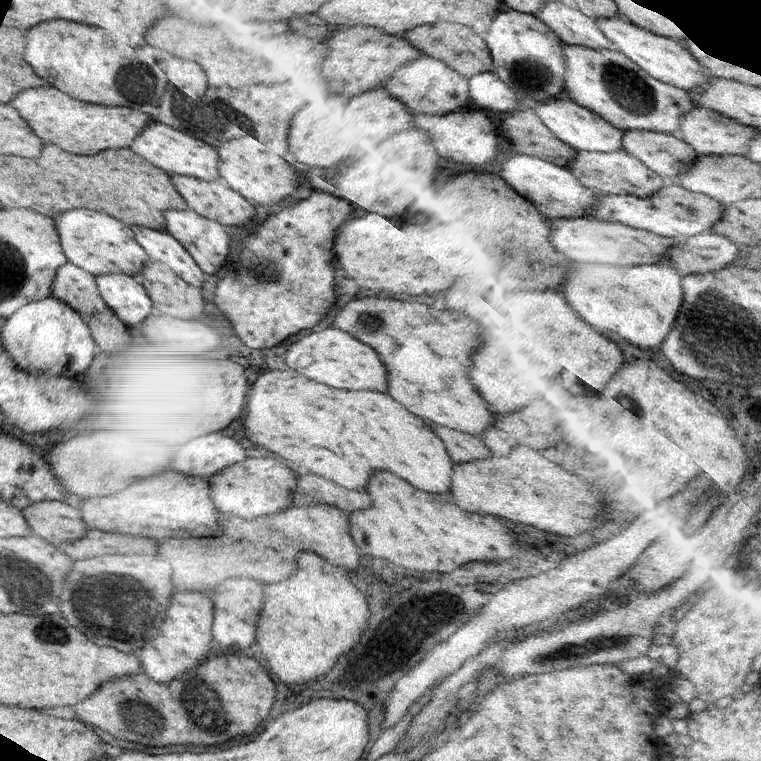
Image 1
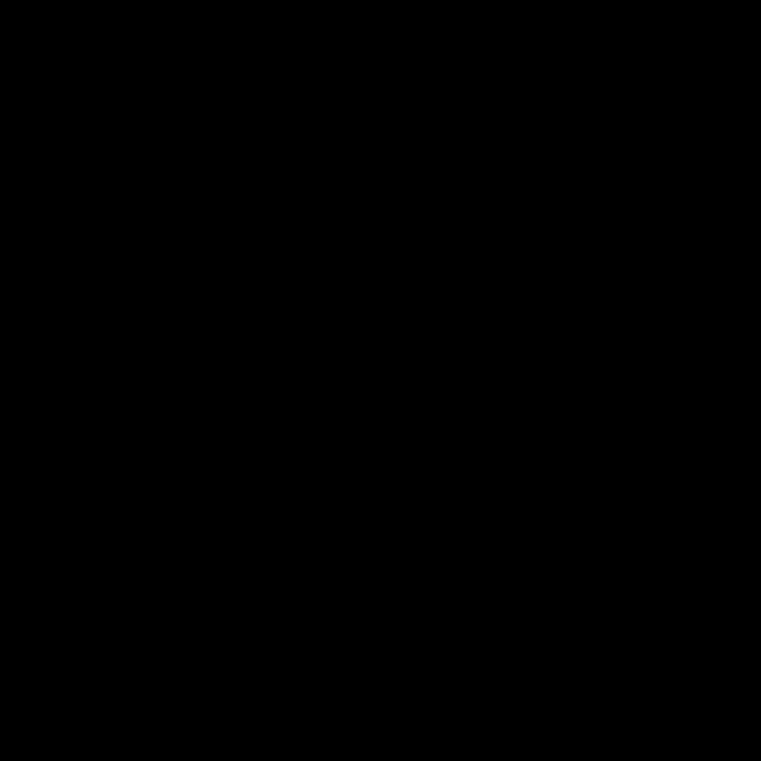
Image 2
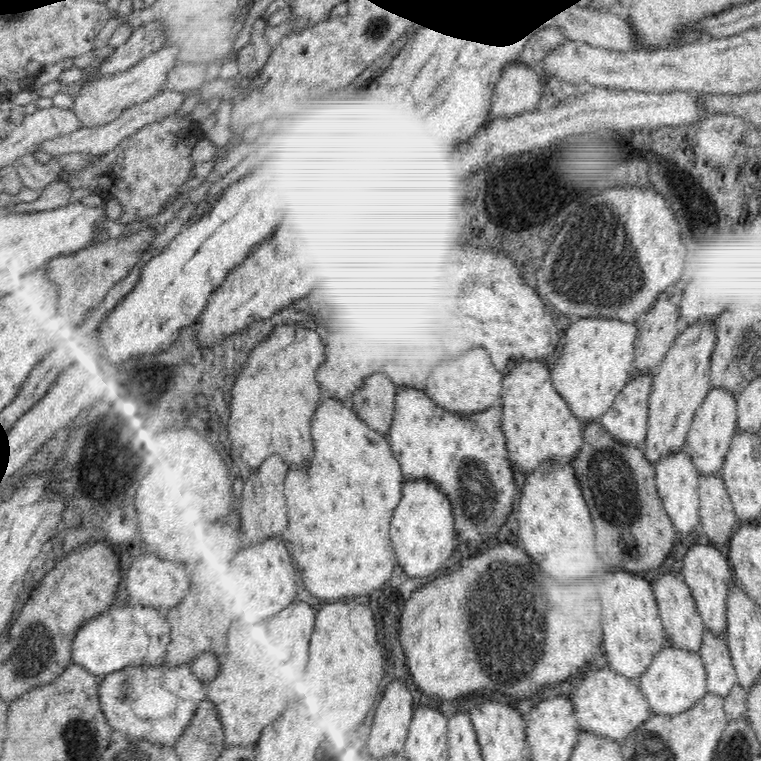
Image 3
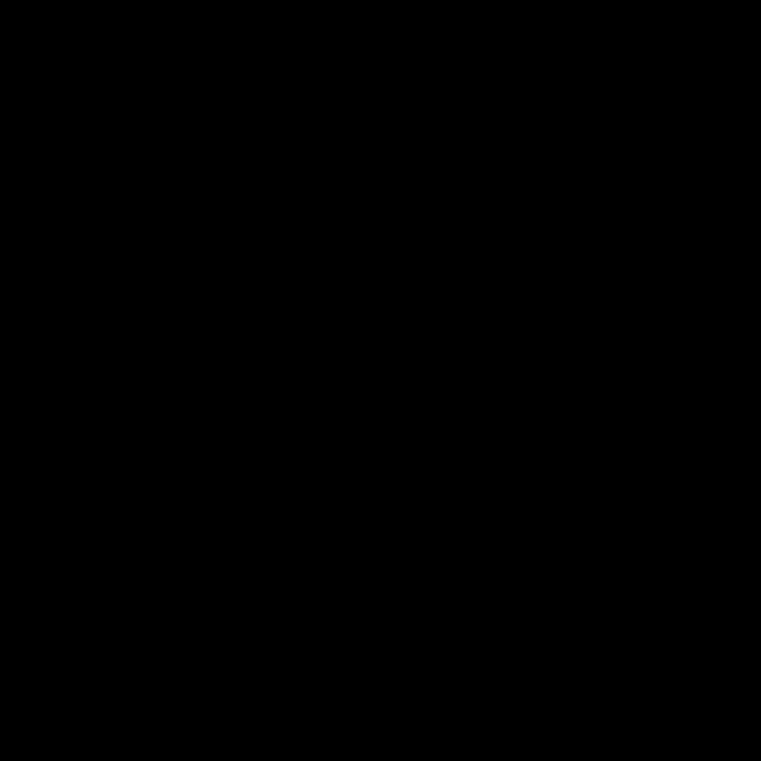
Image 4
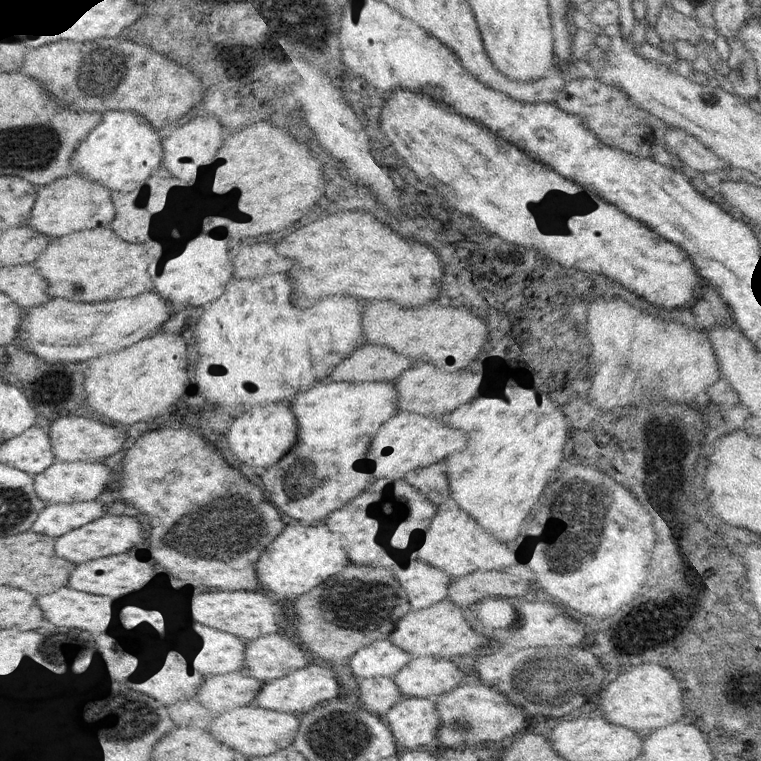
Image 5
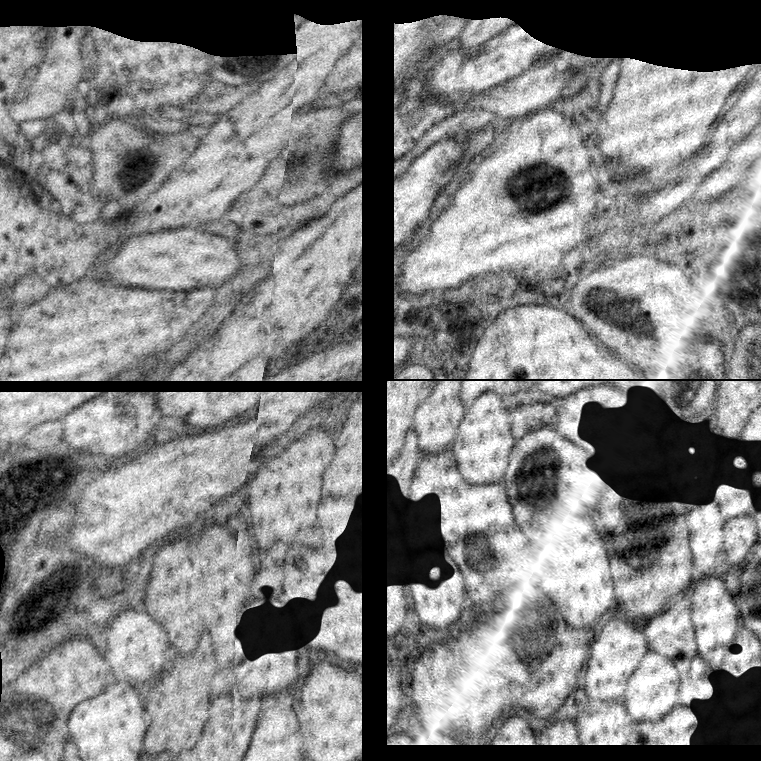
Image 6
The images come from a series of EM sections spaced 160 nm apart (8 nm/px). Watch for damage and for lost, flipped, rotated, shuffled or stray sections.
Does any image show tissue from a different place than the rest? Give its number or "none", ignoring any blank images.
none

